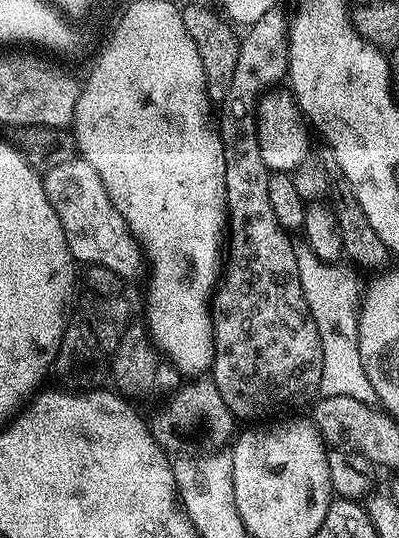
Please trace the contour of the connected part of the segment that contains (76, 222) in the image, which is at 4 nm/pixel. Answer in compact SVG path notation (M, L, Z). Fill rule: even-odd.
M79 156L44 173L42 180L45 196L49 196L49 204L53 204L53 212L57 212L61 228L65 228L65 244L69 244L72 259L87 266L109 268L109 272L117 272L124 280L137 277L143 260L145 264L145 251L131 234L125 216L121 216L113 200L109 200L109 192L105 192L97 168Z

